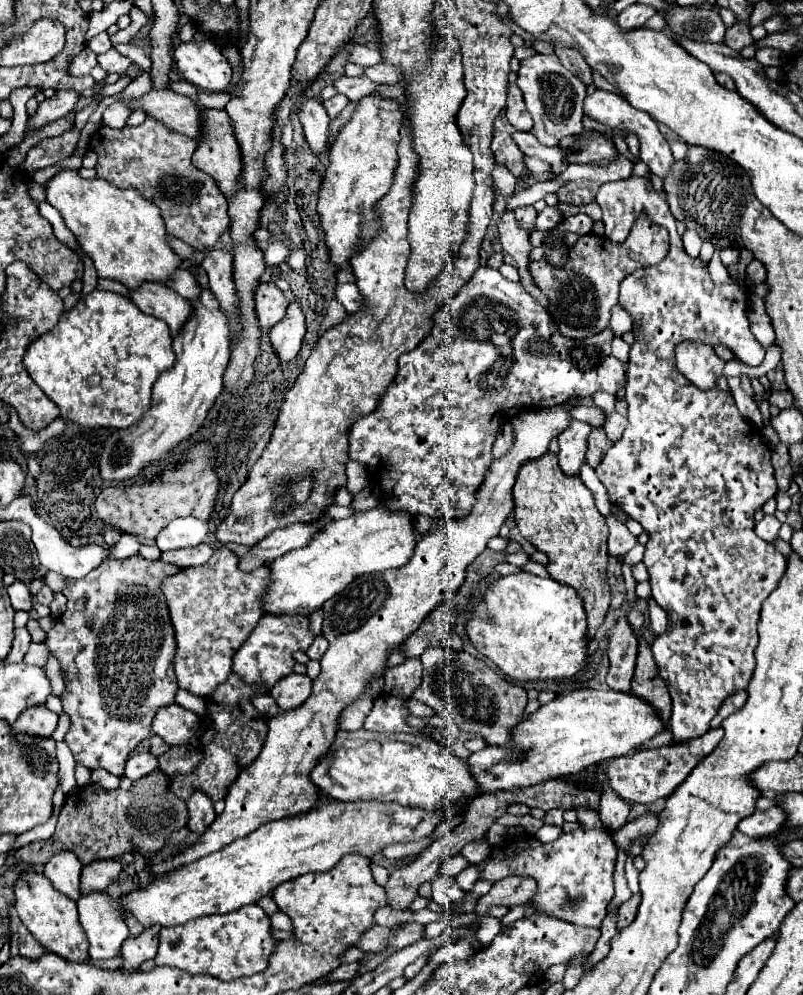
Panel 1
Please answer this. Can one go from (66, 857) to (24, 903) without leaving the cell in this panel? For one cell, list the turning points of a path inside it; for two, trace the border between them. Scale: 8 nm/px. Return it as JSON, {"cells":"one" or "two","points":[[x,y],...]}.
{"cells":"two","points":[[40,869],[60,893],[66,894],[69,898],[77,901]]}

